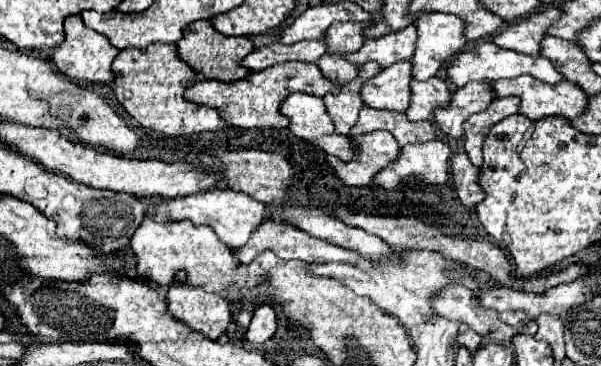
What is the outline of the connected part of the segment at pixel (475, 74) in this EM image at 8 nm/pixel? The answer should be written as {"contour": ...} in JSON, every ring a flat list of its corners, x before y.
{"contour":[[483,41,483,43,477,43,477,45,475,43,467,45,447,65,447,77,451,79,451,83,455,87,463,87,471,81,513,79,513,77,519,77,519,75,531,75,531,77,535,77,543,83,555,83,555,81,563,79,563,77,559,77,559,73,555,73,555,67,545,57,527,57,523,53,515,53,515,51,509,51,509,49,499,49,497,45,491,45,489,41]]}

